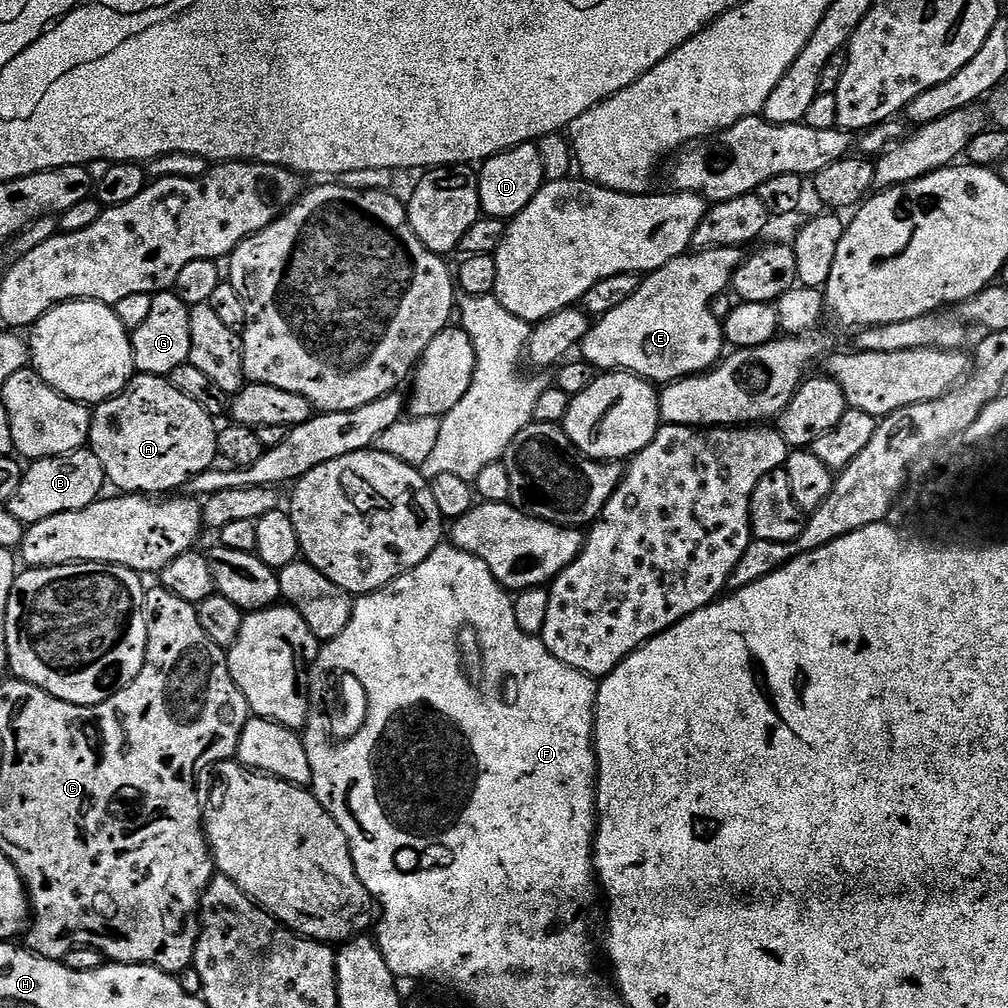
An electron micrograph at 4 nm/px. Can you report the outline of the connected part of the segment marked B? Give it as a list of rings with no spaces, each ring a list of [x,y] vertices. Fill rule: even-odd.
[[[90,450],[72,452],[69,456],[55,456],[45,460],[33,460],[24,468],[24,477],[14,490],[14,498],[6,505],[8,512],[14,514],[21,524],[27,526],[37,524],[46,518],[54,518],[54,514],[66,514],[74,510],[82,510],[95,500],[101,499],[100,492],[106,488],[106,477],[102,470],[102,462]]]

